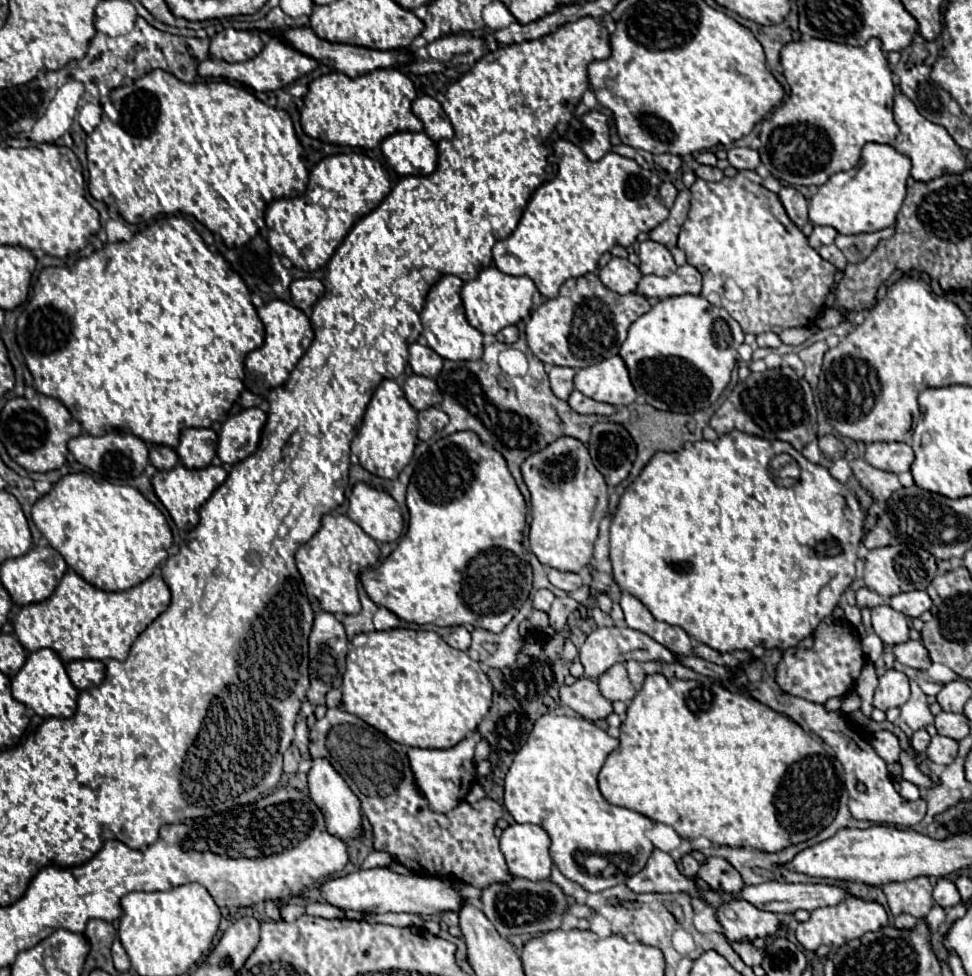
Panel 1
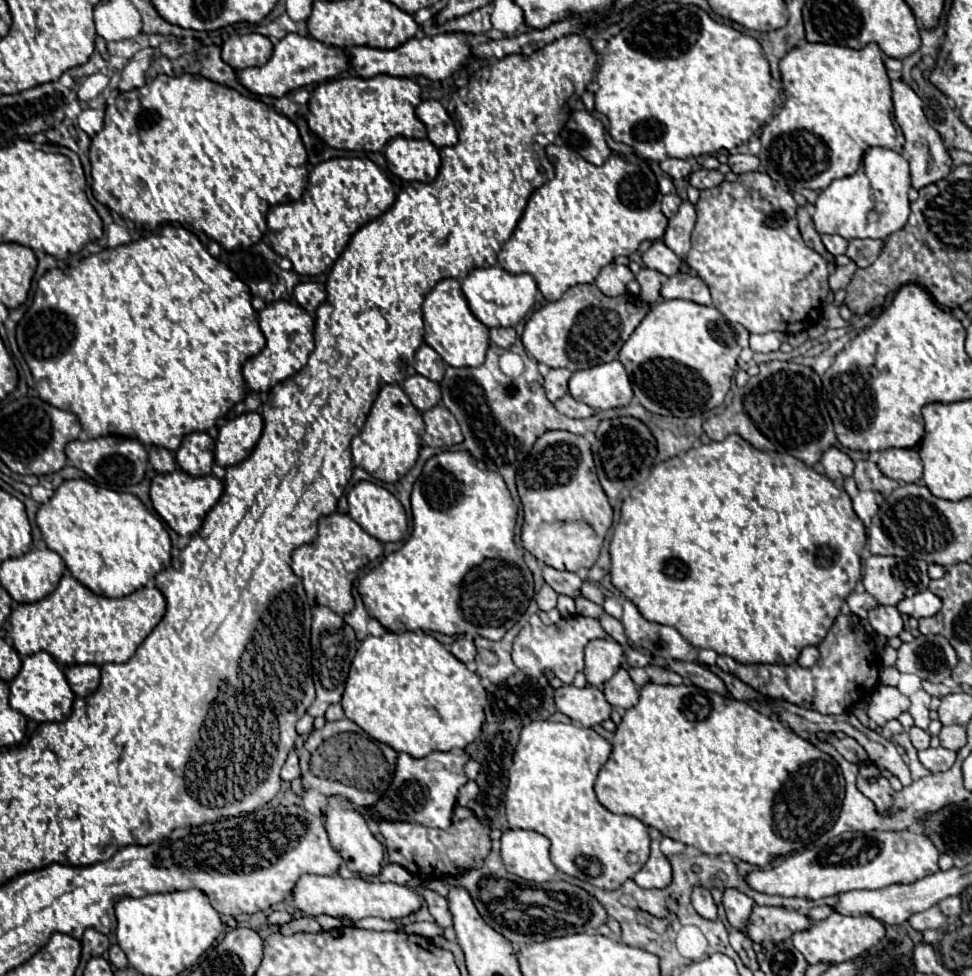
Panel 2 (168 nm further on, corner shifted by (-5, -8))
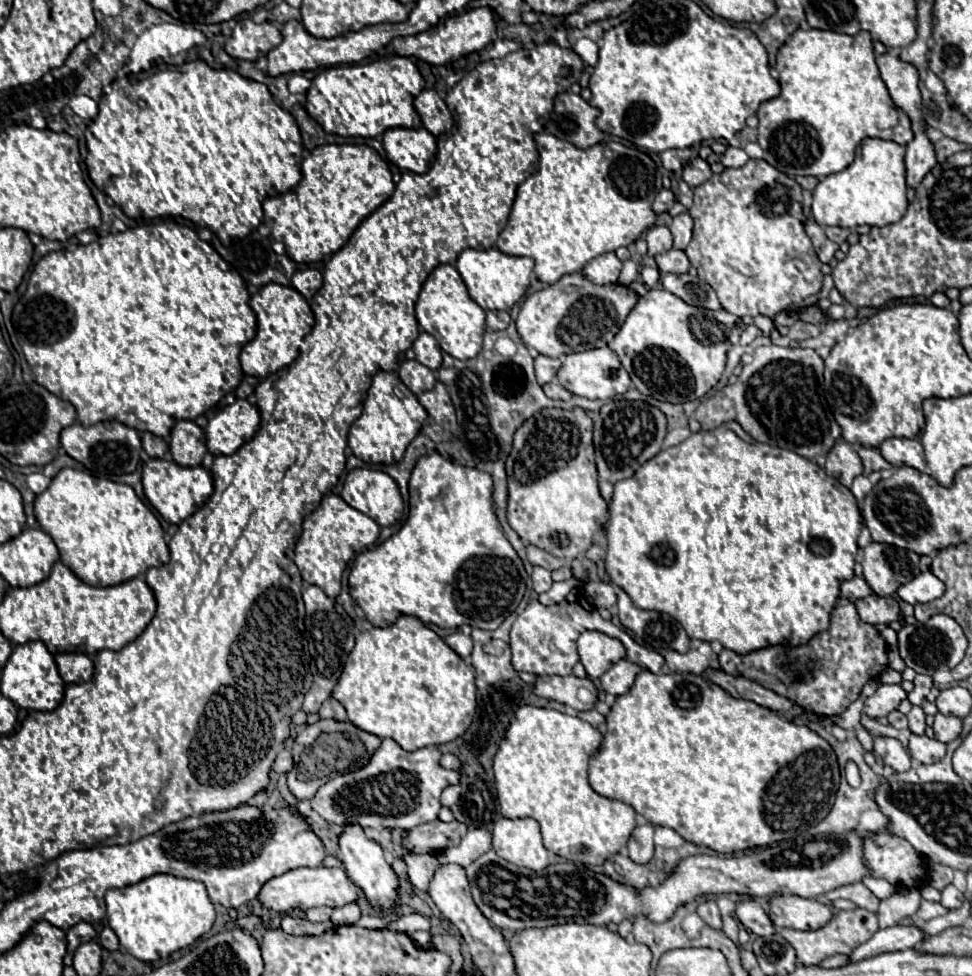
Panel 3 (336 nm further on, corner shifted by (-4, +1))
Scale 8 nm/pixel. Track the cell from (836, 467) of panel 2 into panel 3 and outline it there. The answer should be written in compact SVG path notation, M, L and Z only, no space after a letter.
M839 440L827 454L825 472L849 488L853 484L853 478L863 474L863 464L853 446L845 440Z

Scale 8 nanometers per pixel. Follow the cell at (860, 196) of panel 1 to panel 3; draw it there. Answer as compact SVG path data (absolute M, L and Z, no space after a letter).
M865 138L859 154L845 170L825 176L813 190L811 214L819 226L857 228L863 224L883 226L893 224L907 210L905 186L905 146L879 138Z

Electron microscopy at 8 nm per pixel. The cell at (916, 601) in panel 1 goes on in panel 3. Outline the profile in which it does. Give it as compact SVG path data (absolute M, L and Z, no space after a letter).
M921 572L919 576L915 576L915 580L903 584L897 590L899 598L913 604L913 606L931 602L931 600L943 596L943 592L945 592L945 586L933 572Z

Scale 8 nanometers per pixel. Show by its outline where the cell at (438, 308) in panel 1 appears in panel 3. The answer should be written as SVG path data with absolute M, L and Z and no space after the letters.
M439 264L425 280L419 300L415 302L415 316L425 332L435 336L441 350L451 354L453 358L467 360L475 358L481 348L481 340L485 334L485 310L479 308L467 294L467 286L451 264Z

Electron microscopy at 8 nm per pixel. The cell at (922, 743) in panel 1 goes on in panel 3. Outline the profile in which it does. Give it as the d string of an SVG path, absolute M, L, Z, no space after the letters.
M913 706L909 710L907 718L909 718L909 730L913 734L919 734L921 736L925 732L925 712L921 710L921 706Z

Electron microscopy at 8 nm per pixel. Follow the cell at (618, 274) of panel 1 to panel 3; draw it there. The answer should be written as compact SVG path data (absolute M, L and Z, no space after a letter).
M607 252L593 258L581 272L593 284L613 284L621 272L621 260L615 256L615 252Z

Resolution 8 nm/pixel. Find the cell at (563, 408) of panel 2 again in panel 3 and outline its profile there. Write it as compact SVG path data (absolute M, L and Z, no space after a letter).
M557 380L547 382L547 384L543 386L543 392L545 392L549 398L553 398L553 400L569 400L569 398L571 398L571 392L567 392Z

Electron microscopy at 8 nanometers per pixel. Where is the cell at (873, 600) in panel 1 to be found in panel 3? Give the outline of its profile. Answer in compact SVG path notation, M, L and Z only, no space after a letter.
M855 576L855 578L845 580L845 582L841 584L841 596L847 598L847 600L851 600L851 602L855 602L855 600L859 600L859 598L863 598L863 596L869 596L871 592L873 592L873 590L869 588L869 584L865 582L863 576Z

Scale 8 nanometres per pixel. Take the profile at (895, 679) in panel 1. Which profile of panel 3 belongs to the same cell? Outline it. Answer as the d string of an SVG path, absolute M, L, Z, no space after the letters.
M883 684L875 690L873 696L865 698L863 712L871 718L883 718L893 712L901 700L907 698L907 692L897 684Z

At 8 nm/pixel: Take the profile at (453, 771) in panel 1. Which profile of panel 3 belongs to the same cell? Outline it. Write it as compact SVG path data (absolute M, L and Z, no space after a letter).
M385 738L369 762L347 774L339 774L323 784L311 800L311 808L327 822L345 826L359 824L361 828L415 828L425 822L437 820L441 792L459 782L455 770L439 766L441 752L431 748L419 748L415 752L403 750L395 740Z

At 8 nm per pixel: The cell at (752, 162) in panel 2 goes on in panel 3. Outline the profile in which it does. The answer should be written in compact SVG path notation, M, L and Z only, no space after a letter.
M727 148L725 150L725 154L721 154L719 156L719 162L723 164L723 166L731 166L731 168L739 168L739 166L745 166L745 162L749 160L749 156L741 150L741 148Z

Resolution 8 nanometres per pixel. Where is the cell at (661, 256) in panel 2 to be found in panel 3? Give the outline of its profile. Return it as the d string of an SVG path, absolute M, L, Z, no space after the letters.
M651 226L647 232L645 232L645 240L649 244L649 256L657 256L657 254L663 254L667 250L673 248L673 236L669 232L667 226Z

